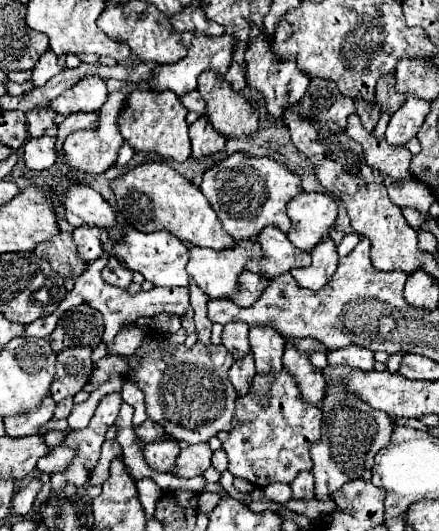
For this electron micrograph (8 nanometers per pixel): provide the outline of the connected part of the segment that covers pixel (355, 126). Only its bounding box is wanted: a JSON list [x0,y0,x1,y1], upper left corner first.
[346,115,412,187]

